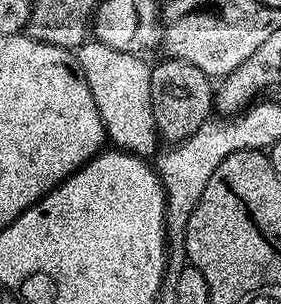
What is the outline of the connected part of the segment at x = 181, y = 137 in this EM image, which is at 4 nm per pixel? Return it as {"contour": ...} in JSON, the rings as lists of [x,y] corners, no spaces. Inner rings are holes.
{"contour":[[[174,57],[161,59],[150,71],[150,91],[153,100],[154,123],[166,142],[185,141],[215,113],[215,85],[206,73],[186,61]]]}

